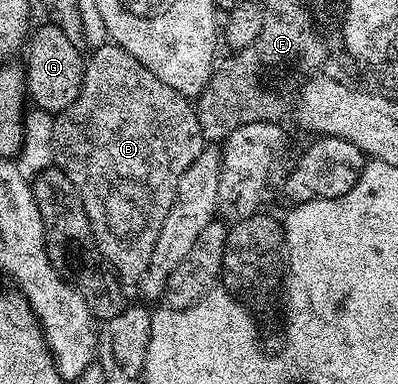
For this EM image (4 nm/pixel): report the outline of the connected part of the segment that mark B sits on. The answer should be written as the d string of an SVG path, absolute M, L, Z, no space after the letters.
M98 46L88 55L83 88L75 104L56 115L54 124L53 156L56 165L61 167L71 184L75 184L102 259L122 279L139 280L143 272L147 272L151 252L155 252L155 240L159 240L159 228L163 228L163 220L167 220L171 212L179 180L207 145L199 128L194 103L177 90L156 94L153 86L161 86L159 76L139 64L139 60L135 60L135 56L128 54L122 46Z

